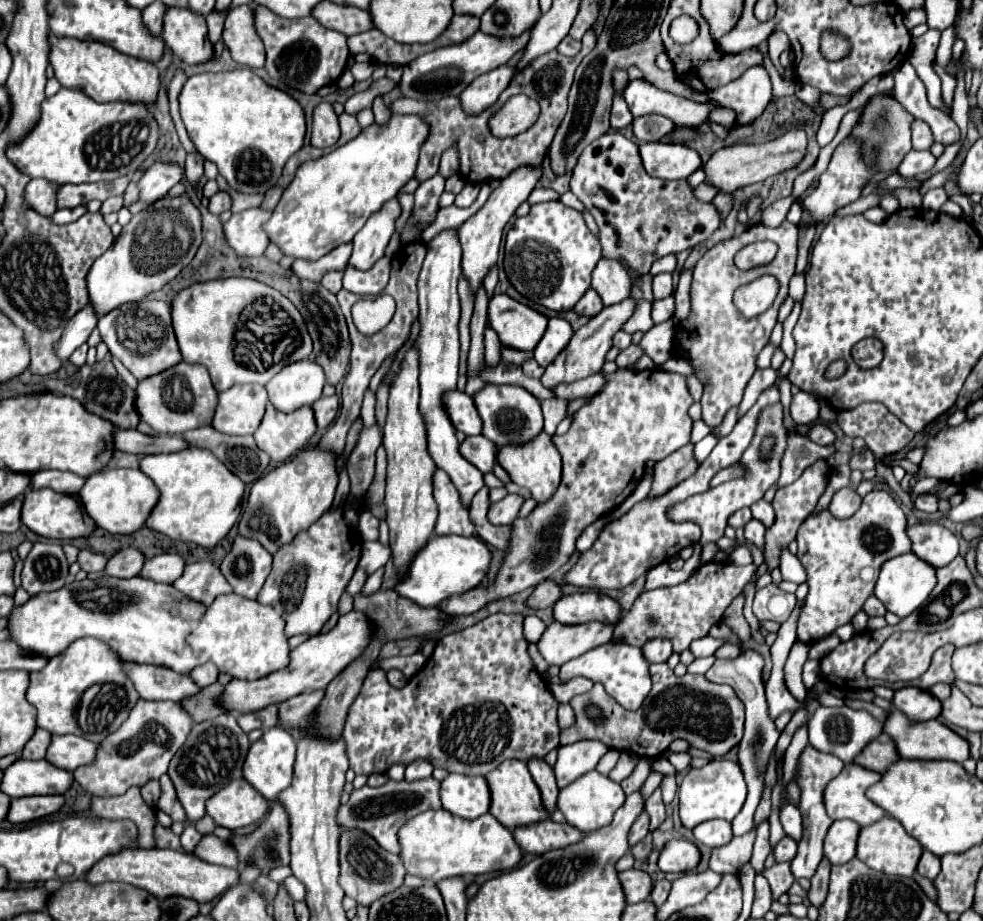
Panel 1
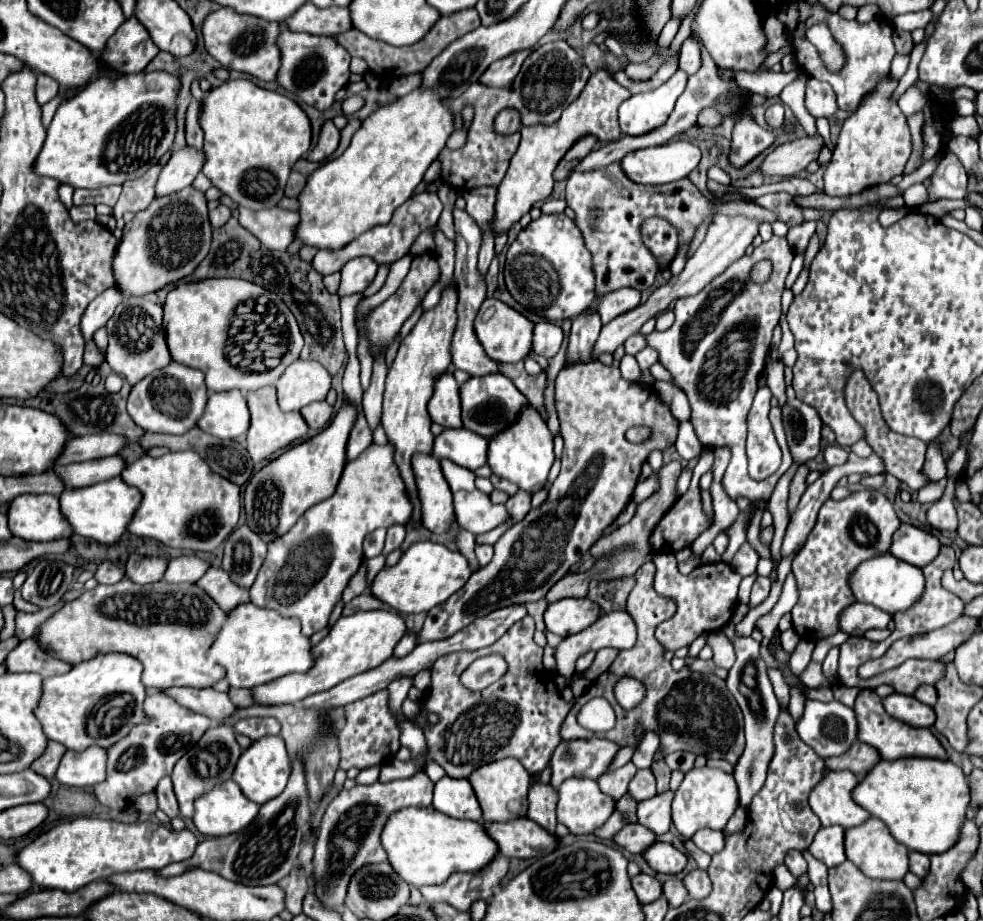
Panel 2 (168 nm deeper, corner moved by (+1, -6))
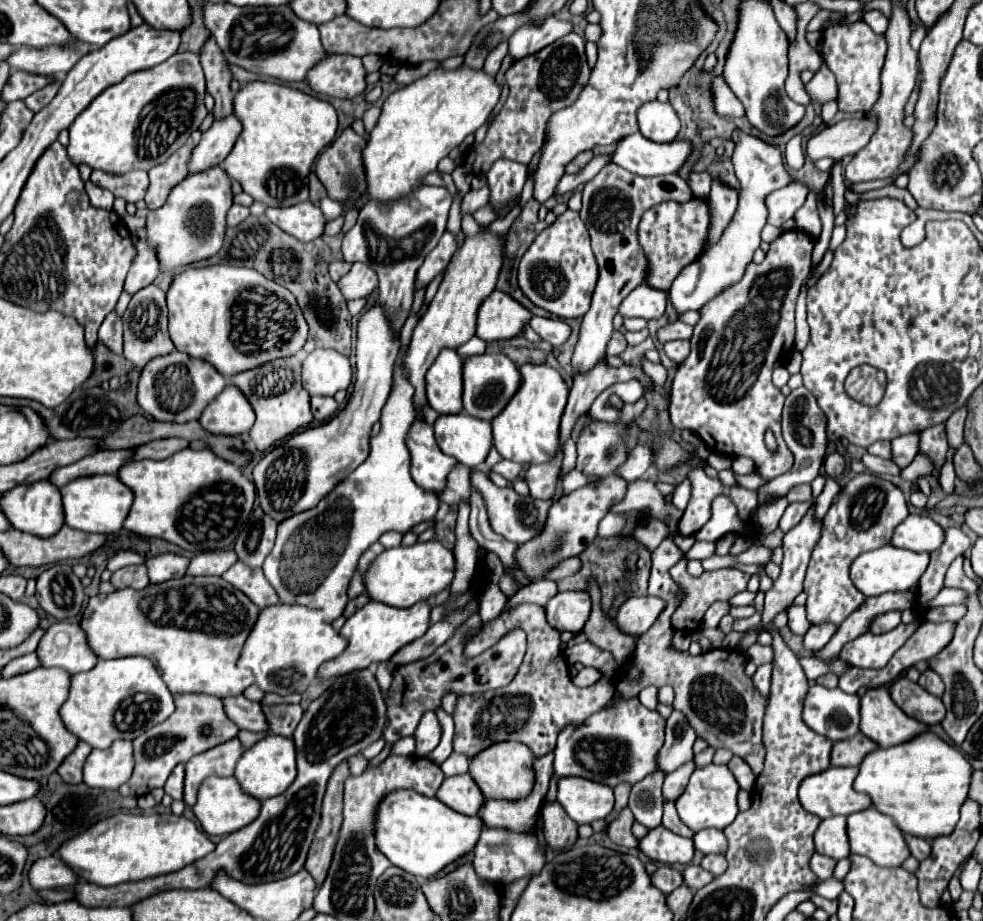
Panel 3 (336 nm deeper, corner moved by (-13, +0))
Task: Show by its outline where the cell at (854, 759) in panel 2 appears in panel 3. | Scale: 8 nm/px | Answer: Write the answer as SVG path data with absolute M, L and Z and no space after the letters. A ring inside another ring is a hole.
M858 733L858 735L854 735L848 741L834 743L832 765L836 765L836 767L852 767L852 765L858 767L862 763L862 759L868 753L876 751L876 749L878 749L878 745L872 739L868 739L866 735Z

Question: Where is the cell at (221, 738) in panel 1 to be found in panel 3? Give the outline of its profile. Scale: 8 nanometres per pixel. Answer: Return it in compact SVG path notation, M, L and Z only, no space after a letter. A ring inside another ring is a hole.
M238 737L206 751L200 755L194 755L186 763L186 781L184 781L184 803L194 805L198 797L198 789L204 779L208 777L230 777L234 775L234 767L238 759L242 757L244 747L238 741Z

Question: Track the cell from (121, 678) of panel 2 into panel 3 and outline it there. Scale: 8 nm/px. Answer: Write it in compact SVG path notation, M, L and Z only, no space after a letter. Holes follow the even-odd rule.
M122 657L122 659L110 659L110 661L100 659L94 669L86 671L86 673L72 675L70 695L68 695L66 703L60 707L60 717L66 725L66 729L70 733L78 735L78 739L82 739L88 745L98 747L98 749L110 747L112 741L116 741L116 739L134 739L140 733L144 733L146 729L166 721L172 713L174 713L172 693L168 691L166 683L156 673L154 663L150 663L146 657ZM134 693L154 695L156 697L156 711L146 721L142 721L142 725L136 731L118 731L114 727L114 713L116 713L118 705L126 697L132 697Z

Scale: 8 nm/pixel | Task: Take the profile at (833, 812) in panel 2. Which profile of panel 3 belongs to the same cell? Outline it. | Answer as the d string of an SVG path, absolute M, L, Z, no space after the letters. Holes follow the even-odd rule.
M830 767L814 777L806 777L806 781L802 781L800 793L798 793L800 803L804 805L806 811L818 815L820 819L828 819L828 817L836 817L836 815L846 817L848 813L864 811L870 807L870 797L854 791L852 783L854 783L856 775L858 775L858 767Z

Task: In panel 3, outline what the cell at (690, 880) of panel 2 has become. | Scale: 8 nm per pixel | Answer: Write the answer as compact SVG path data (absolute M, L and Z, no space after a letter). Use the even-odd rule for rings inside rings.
M706 855L700 865L702 865L706 871L714 873L714 877L718 877L718 875L722 875L722 873L726 871L726 865L728 865L728 863L726 863L724 855Z

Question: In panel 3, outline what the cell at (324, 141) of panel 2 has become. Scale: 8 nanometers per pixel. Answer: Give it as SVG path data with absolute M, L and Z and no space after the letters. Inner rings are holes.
M346 127L334 143L318 157L316 175L326 185L328 197L334 201L354 199L360 189L364 189L364 169L362 169L362 149L366 141Z

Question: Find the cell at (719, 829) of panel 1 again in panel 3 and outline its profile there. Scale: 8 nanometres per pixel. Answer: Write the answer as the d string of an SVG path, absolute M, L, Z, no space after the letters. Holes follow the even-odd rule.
M702 829L694 835L694 847L706 855L708 853L724 855L728 849L728 841L726 841L724 831L720 831L720 829Z

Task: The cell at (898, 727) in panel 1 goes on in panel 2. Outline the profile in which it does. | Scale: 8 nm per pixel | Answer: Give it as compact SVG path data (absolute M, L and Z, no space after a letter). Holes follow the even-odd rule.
M864 689L856 703L854 703L854 713L858 721L858 741L864 741L872 747L878 749L882 759L900 759L900 757L934 757L934 759L946 759L944 747L938 743L938 739L930 733L930 729L914 729L908 727L906 723L900 723L898 719L892 719L884 707L880 697L872 689Z

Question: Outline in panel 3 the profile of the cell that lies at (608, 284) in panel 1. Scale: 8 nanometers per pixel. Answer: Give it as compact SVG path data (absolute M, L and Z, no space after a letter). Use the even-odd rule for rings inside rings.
M640 285L622 303L618 313L622 317L642 317L658 319L666 309L666 293L660 289L650 289L650 285Z

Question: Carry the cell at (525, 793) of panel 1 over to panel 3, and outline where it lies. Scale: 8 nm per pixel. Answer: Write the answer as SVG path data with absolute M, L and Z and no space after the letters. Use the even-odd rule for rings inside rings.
M496 743L470 759L470 775L474 777L486 799L518 801L522 797L528 797L530 789L534 787L534 755L522 743Z

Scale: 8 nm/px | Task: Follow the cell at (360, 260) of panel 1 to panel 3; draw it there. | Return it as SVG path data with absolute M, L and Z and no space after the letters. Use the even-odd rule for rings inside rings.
M354 263L350 273L344 275L338 281L338 287L340 287L340 291L344 293L346 299L366 297L366 295L370 295L378 287L378 275L368 265Z

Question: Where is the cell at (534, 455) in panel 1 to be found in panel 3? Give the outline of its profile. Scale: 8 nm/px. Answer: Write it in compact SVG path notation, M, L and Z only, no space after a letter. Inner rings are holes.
M522 365L522 385L506 405L506 409L492 421L494 447L498 453L520 465L540 465L552 461L560 451L560 419L568 399L568 387L560 373L546 365Z

